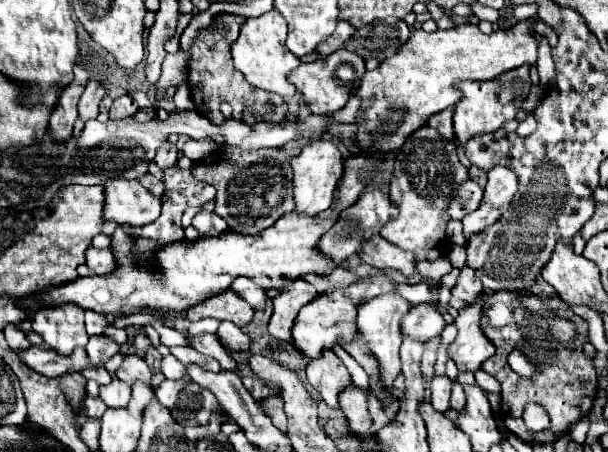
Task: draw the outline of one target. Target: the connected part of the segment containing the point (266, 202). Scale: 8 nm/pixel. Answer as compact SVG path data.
M293 139L281 149L245 151L241 147L223 145L205 159L197 161L193 175L217 189L215 213L219 213L231 231L243 235L257 235L271 227L281 215L295 209L293 201L293 169L291 159L301 151L301 141Z

